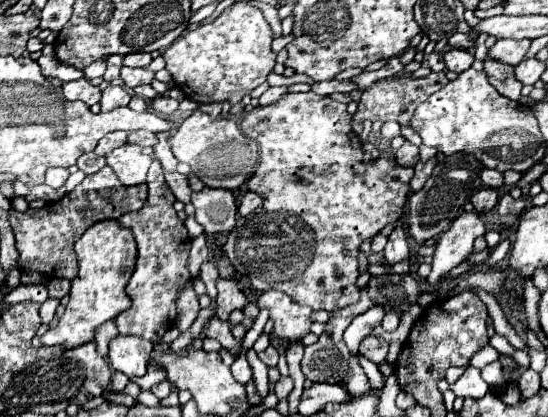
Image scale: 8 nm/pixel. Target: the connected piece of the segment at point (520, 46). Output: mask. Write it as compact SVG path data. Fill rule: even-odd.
M498 39L488 51L488 57L494 59L494 61L500 61L504 65L518 65L526 51L530 47L530 39L522 39L522 41L516 41L516 39Z

